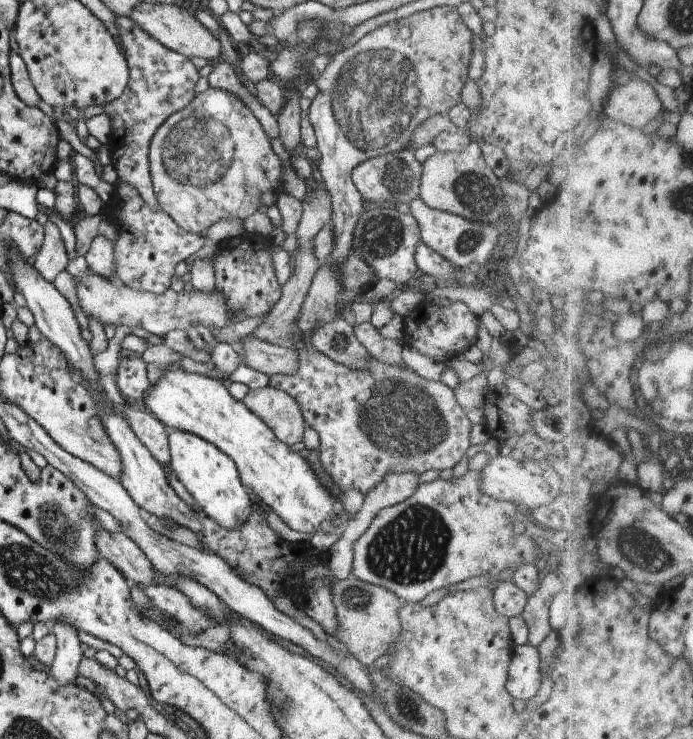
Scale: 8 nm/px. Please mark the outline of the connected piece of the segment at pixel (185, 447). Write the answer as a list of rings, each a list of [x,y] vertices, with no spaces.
[[[164,426],[167,431],[169,466],[175,478],[191,494],[195,506],[221,528],[241,526],[250,512],[249,494],[244,490],[233,460],[210,442],[183,430]]]

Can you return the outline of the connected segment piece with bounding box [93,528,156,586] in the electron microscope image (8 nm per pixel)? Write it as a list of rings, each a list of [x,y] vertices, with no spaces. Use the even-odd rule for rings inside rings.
[[[105,529],[93,534],[93,542],[100,556],[109,562],[129,583],[136,586],[155,584],[155,571],[146,554],[121,530],[111,534]]]

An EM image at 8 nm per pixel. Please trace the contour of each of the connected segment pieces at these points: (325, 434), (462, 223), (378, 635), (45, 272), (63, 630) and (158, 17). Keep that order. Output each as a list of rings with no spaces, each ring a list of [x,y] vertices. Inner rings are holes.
[[[297,321],[293,322],[293,334],[291,334],[291,338],[293,338],[294,350],[297,352],[297,358],[299,358],[299,362],[297,363],[297,374],[291,374],[291,376],[274,374],[269,377],[268,386],[283,390],[285,394],[289,394],[289,396],[297,402],[298,406],[301,408],[301,416],[303,416],[305,428],[313,429],[317,432],[319,438],[319,454],[317,454],[317,458],[319,458],[321,468],[323,468],[323,472],[329,476],[329,480],[331,480],[341,492],[349,490],[349,488],[355,488],[355,490],[359,490],[359,492],[364,495],[365,492],[369,492],[371,486],[375,486],[377,482],[379,482],[381,476],[385,476],[385,474],[388,474],[389,472],[413,472],[421,474],[421,472],[425,472],[425,470],[449,470],[449,468],[454,467],[462,458],[463,453],[469,446],[468,435],[471,423],[457,404],[454,392],[444,383],[441,383],[441,381],[428,381],[422,379],[407,366],[397,366],[397,364],[391,364],[391,366],[389,366],[389,364],[383,364],[371,356],[367,358],[364,369],[358,371],[351,370],[351,368],[345,368],[345,366],[334,363],[324,354],[311,348],[308,343],[299,342],[297,338],[301,338],[301,334],[299,334],[299,330],[297,330]]]
[[[419,197],[411,199],[408,205],[411,216],[419,226],[421,243],[427,248],[434,250],[441,258],[459,269],[465,266],[472,268],[485,266],[491,250],[497,244],[497,236],[501,230],[498,225],[469,222],[456,214],[429,208]]]
[[[352,574],[344,579],[335,580],[330,588],[333,608],[335,608],[335,620],[337,620],[337,632],[335,638],[343,642],[347,652],[355,657],[364,667],[370,667],[373,662],[391,648],[389,644],[399,638],[401,634],[401,622],[399,622],[399,608],[403,601],[393,592],[372,585]]]
[[[47,221],[44,224],[41,248],[34,254],[30,262],[39,276],[51,283],[60,272],[65,270],[69,259],[59,230],[53,222]]]
[[[53,622],[49,628],[56,640],[56,649],[53,662],[49,665],[51,678],[59,684],[65,686],[69,682],[74,682],[77,677],[77,666],[85,653],[81,652],[81,642],[78,640],[76,632],[65,622]]]
[[[141,2],[133,7],[128,18],[135,26],[145,30],[145,34],[149,34],[161,46],[183,55],[185,58],[189,59],[197,56],[209,61],[217,58],[221,52],[219,40],[194,15],[189,14],[187,10],[175,4]]]

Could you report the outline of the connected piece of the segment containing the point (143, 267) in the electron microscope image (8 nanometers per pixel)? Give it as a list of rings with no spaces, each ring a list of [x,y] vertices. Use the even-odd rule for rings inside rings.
[[[119,180],[110,188],[105,200],[99,214],[116,228],[117,236],[112,243],[113,272],[116,280],[130,289],[153,294],[161,294],[169,289],[169,282],[177,262],[187,259],[191,253],[199,250],[205,238],[197,233],[181,230],[181,227],[159,207],[151,210],[139,198],[133,186],[121,183]]]

